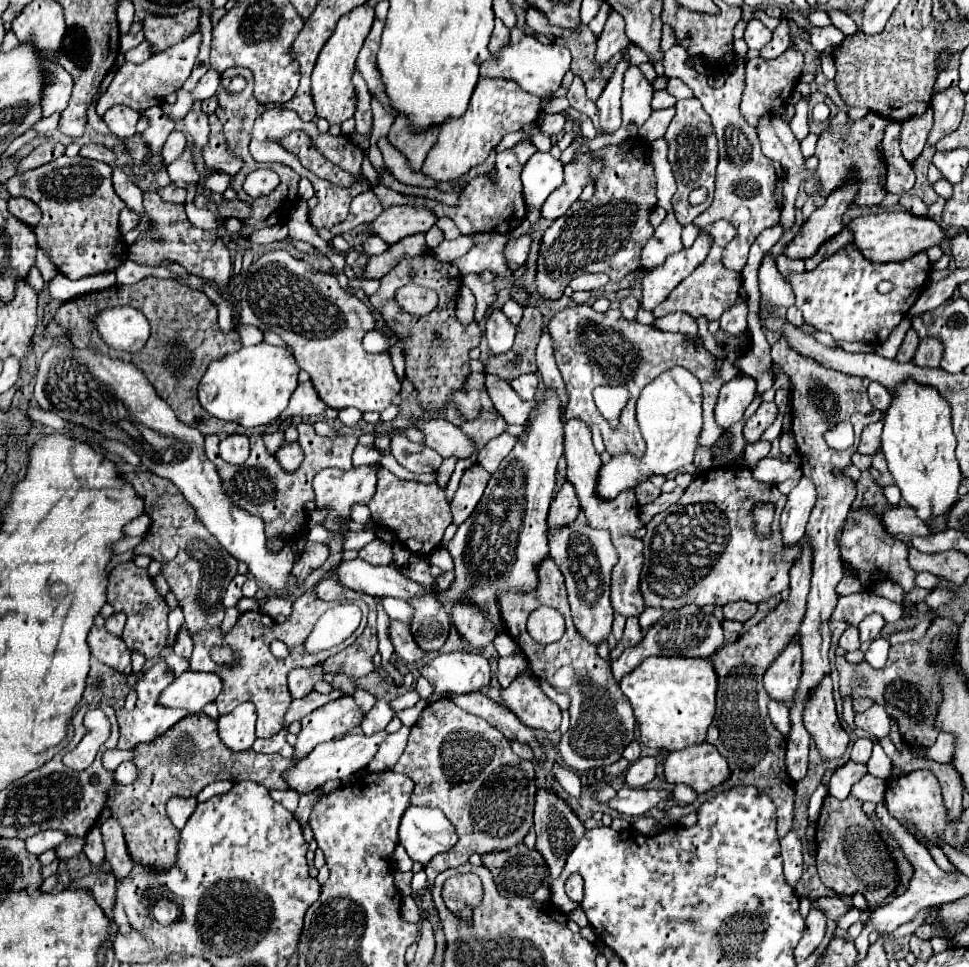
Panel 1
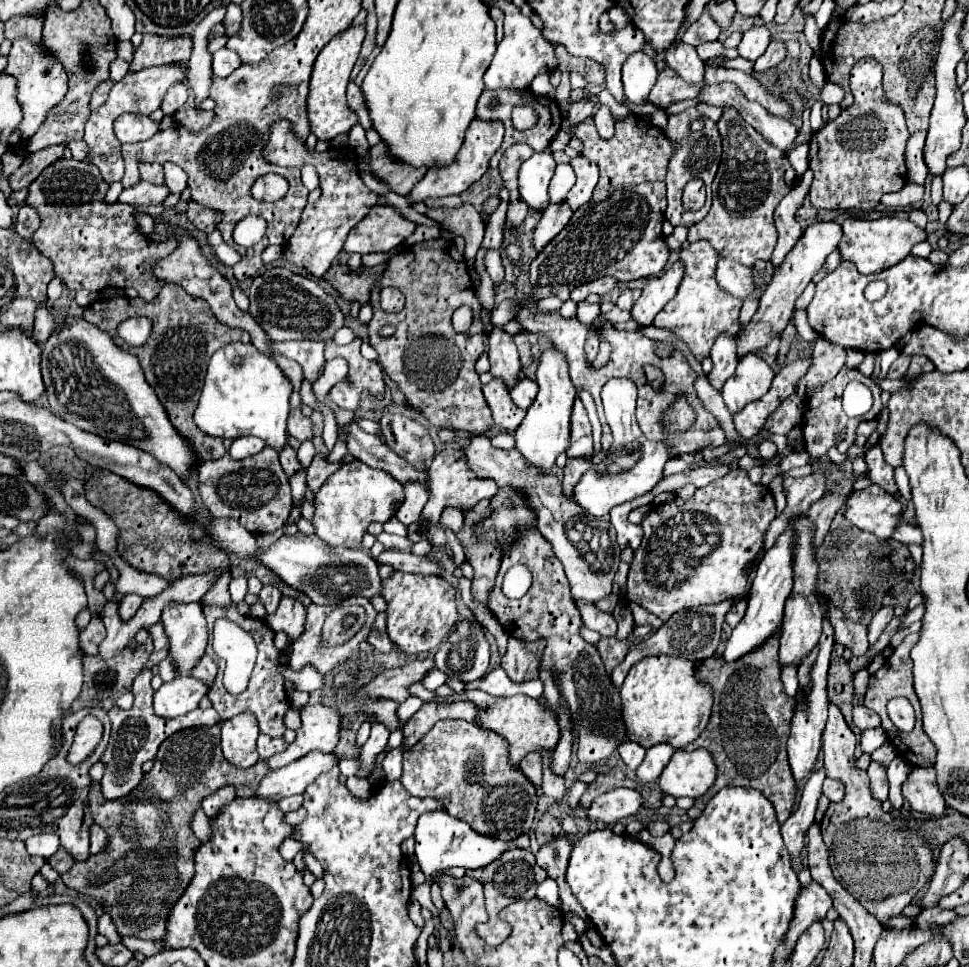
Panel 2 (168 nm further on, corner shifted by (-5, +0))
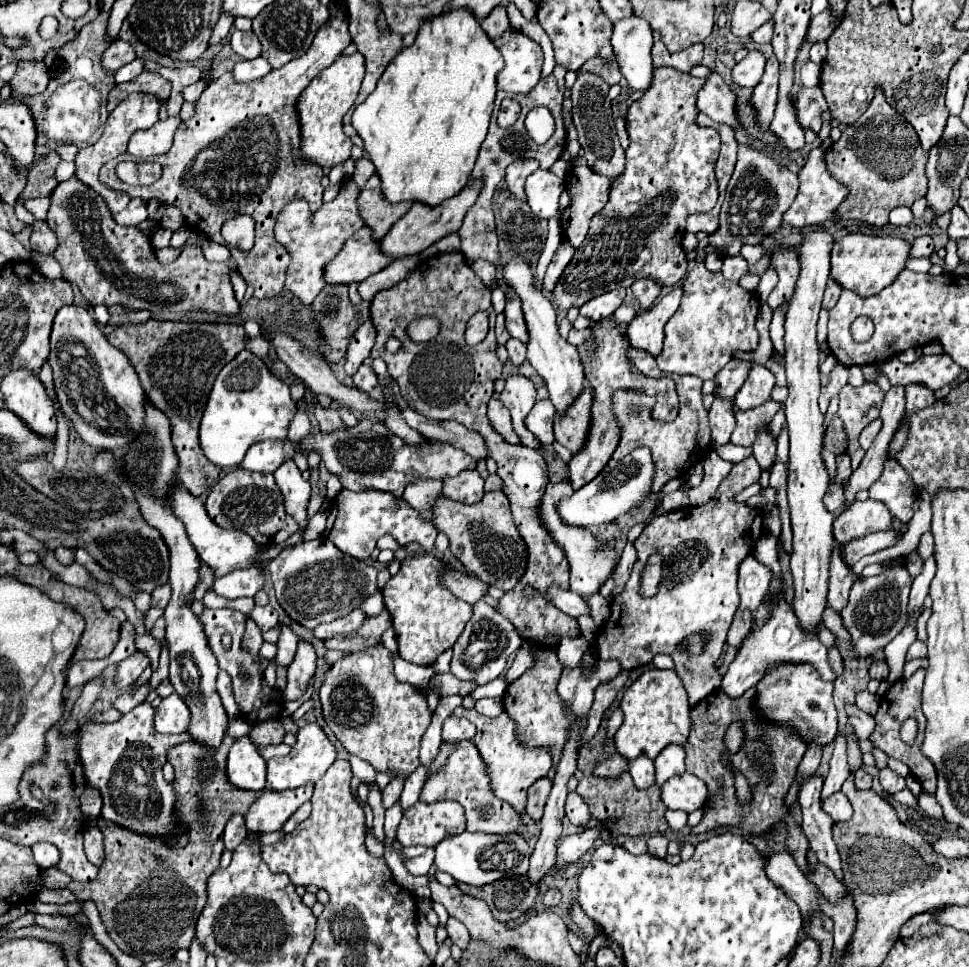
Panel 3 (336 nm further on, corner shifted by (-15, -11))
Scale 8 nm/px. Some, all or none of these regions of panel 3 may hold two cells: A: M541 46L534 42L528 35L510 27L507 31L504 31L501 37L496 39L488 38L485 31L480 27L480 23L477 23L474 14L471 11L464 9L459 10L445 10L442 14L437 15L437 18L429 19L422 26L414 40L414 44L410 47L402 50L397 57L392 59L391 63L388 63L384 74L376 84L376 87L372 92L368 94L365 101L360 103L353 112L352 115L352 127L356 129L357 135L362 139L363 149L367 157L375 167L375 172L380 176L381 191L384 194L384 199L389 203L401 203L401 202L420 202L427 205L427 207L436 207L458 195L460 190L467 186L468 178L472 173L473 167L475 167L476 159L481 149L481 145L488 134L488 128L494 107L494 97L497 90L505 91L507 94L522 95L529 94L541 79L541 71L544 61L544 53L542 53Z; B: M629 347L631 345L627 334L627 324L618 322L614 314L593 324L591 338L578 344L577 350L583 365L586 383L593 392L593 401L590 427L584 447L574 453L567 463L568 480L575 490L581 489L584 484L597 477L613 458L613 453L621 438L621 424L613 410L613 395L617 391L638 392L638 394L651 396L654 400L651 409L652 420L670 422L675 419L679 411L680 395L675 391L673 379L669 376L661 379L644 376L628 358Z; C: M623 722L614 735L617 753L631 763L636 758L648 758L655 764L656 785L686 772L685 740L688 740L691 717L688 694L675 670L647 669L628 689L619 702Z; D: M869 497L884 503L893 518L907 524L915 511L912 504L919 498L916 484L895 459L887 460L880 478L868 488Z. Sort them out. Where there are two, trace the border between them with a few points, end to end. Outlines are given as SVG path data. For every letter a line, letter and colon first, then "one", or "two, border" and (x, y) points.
A: two, border (493, 40), (493, 44), (503, 60), (503, 66), (496, 76), (497, 89)
B: one
C: two, border (682, 746), (670, 743), (653, 760)
D: one

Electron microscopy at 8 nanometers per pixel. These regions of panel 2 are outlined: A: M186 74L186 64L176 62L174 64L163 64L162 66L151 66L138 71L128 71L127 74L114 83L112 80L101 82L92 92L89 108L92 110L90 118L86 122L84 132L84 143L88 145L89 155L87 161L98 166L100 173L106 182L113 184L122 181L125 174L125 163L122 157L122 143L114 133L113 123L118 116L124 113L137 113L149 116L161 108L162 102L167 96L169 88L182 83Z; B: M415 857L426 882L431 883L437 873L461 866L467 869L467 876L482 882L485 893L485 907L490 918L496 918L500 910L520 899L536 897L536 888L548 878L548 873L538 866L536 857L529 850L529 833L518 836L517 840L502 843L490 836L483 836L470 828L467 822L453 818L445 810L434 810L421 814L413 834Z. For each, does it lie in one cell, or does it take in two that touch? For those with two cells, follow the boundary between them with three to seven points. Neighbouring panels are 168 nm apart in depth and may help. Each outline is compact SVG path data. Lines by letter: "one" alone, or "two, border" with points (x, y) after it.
A: two, border (115, 83), (109, 90), (105, 100), (92, 111)
B: two, border (528, 849), (512, 847), (505, 850), (486, 865), (467, 869)

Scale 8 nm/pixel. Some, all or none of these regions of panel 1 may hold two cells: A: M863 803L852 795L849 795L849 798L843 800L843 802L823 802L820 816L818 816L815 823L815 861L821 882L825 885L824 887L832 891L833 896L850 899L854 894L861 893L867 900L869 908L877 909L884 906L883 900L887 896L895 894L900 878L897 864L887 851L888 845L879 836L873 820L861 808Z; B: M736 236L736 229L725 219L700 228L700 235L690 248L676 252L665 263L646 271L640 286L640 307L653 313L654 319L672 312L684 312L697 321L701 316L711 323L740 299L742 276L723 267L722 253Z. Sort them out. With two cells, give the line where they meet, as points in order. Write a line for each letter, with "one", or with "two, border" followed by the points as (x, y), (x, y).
A: one
B: two, border (700, 233), (705, 233), (711, 239), (708, 253), (690, 274), (652, 311)

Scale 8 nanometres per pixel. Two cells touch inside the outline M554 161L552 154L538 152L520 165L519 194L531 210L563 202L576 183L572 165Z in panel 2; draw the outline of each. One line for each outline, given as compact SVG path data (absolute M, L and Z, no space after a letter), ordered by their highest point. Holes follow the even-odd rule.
M538 152L520 165L519 194L531 210L537 211L549 205L548 185L557 166L554 161L552 154Z
M570 163L557 164L554 176L548 185L549 205L559 204L565 200L567 193L576 183L574 168Z

